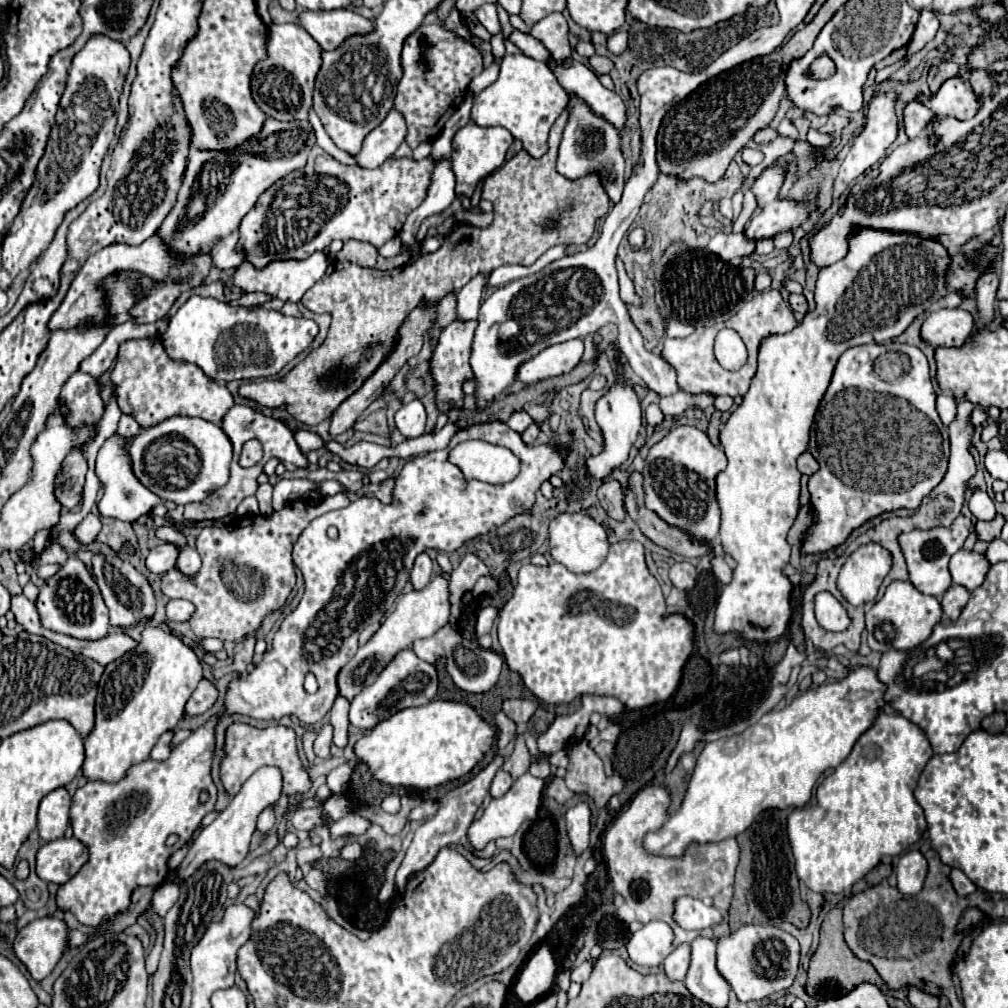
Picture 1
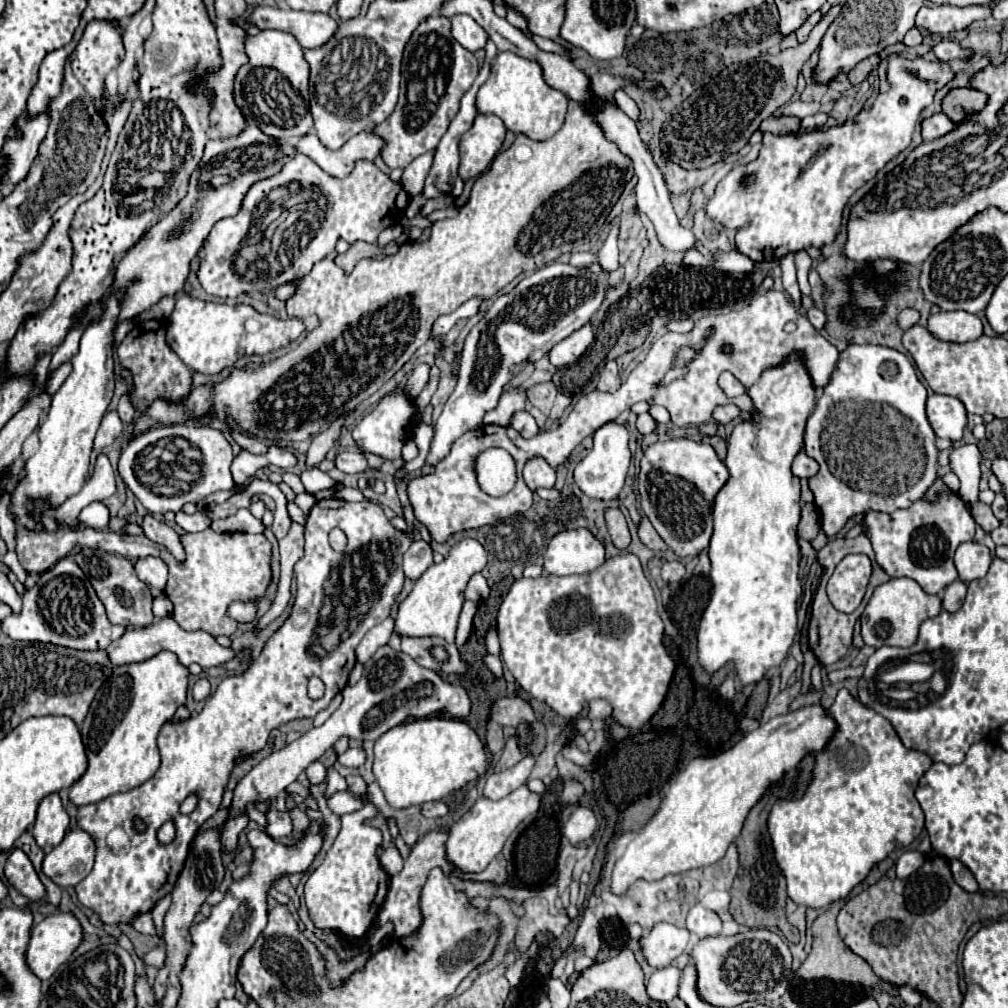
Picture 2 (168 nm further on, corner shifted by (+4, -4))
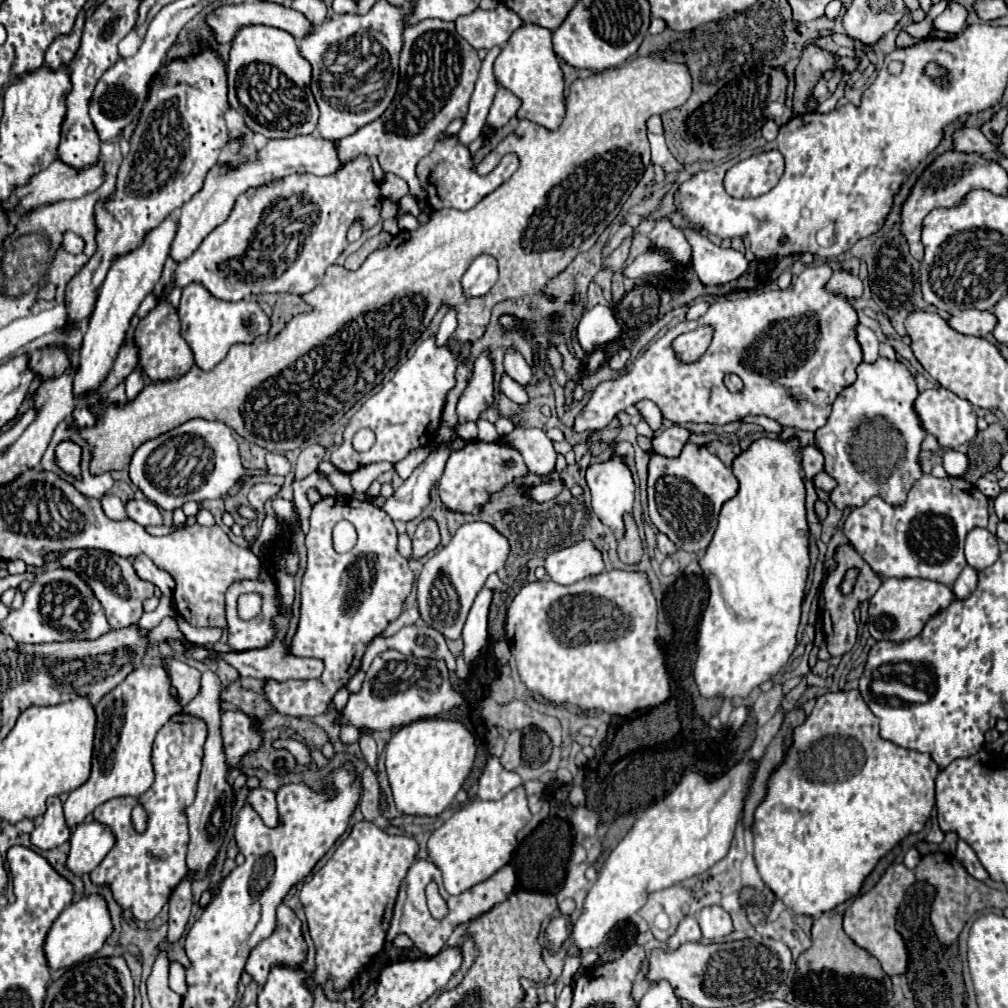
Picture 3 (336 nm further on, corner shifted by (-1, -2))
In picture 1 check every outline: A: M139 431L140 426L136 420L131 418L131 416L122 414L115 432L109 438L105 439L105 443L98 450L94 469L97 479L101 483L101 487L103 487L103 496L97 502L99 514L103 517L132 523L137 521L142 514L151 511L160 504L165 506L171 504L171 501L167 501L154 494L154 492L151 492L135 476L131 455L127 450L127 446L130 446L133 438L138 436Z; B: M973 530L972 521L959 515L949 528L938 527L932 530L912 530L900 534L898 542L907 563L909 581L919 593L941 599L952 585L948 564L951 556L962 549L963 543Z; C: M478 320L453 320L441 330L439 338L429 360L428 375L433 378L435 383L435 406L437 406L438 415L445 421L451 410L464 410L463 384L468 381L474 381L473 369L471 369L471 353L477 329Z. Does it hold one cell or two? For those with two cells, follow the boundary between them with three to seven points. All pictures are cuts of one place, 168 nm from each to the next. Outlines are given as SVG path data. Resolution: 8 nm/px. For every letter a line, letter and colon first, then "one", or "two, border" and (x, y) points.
A: one
B: one
C: one

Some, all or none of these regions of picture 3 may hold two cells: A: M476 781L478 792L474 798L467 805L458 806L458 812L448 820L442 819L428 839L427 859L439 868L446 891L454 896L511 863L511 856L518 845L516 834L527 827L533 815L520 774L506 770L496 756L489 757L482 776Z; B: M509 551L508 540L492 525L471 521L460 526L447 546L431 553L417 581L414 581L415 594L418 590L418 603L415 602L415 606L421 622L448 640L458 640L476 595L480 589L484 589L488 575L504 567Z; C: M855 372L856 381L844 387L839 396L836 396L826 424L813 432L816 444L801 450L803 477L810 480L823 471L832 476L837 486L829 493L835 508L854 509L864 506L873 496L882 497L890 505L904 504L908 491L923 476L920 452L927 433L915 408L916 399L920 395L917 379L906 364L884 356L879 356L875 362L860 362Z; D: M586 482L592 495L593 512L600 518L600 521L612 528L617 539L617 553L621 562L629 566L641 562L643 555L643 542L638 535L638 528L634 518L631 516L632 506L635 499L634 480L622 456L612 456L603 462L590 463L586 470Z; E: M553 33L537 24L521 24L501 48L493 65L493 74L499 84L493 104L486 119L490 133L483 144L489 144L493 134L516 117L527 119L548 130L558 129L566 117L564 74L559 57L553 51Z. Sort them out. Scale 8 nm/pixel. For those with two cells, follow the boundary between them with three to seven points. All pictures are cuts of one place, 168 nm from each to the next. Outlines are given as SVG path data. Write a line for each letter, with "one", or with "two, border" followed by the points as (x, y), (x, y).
A: two, border (521, 785), (514, 787), (495, 800), (482, 799), (475, 796)
B: one
C: two, border (815, 445), (824, 458), (825, 470)
D: two, border (630, 513), (627, 512), (622, 516), (623, 533), (618, 539)
E: two, border (499, 87), (507, 88), (519, 99), (520, 103), (514, 114), (515, 116)

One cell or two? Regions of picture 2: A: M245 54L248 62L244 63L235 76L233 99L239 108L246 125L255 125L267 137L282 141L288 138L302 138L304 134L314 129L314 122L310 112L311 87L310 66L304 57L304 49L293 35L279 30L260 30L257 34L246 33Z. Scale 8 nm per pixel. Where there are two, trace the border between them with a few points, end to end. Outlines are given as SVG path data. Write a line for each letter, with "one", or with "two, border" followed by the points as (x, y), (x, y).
A: one

